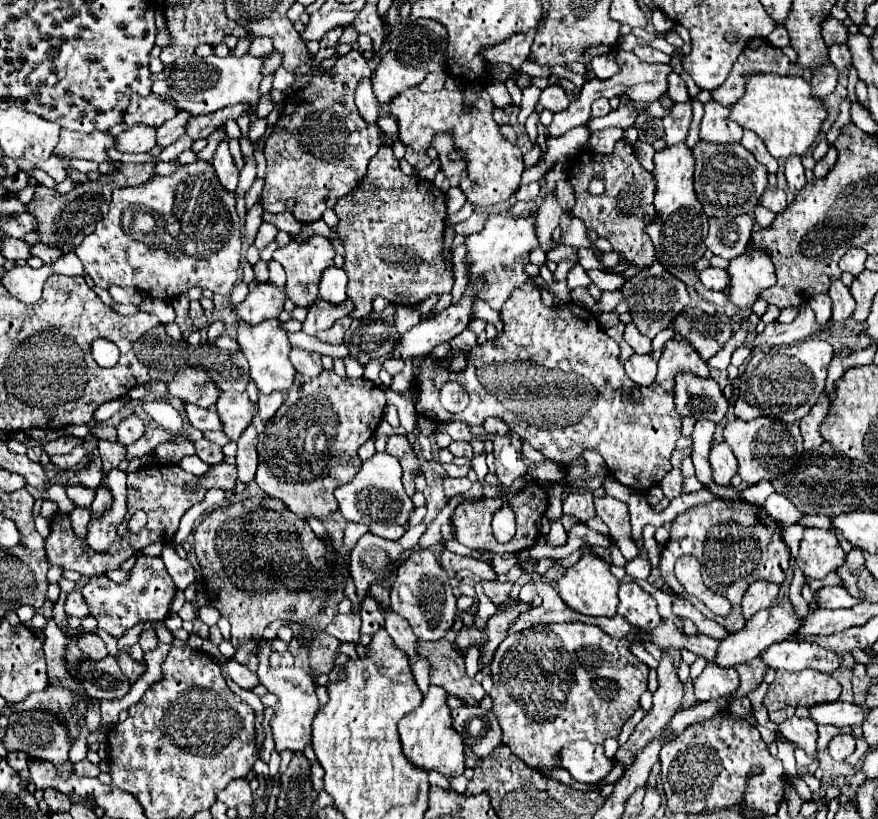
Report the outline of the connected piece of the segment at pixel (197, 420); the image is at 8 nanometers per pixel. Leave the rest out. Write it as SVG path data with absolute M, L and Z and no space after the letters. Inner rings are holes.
M183 403L183 409L187 413L187 419L193 427L205 431L205 429L221 429L223 425L219 425L219 415L209 411L209 409L201 409L197 405L189 405L189 403Z

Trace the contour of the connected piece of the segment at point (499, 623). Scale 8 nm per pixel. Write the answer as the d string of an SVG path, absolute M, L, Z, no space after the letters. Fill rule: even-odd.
M515 601L513 605L505 607L503 611L497 611L493 617L487 619L483 629L477 629L475 625L463 625L463 629L457 633L453 647L457 653L465 655L471 645L479 649L481 655L481 667L487 667L493 659L495 649L501 645L501 641L507 637L507 631L519 617L519 613L531 609L531 601Z

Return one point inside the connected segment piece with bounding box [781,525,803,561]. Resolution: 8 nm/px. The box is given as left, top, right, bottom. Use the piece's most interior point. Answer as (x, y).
(791, 537)

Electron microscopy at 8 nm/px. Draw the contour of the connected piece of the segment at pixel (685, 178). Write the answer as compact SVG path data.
M685 143L667 147L659 153L655 153L655 213L657 217L645 227L645 233L651 237L655 245L655 259L663 263L663 267L681 279L685 285L693 287L699 295L707 291L699 275L695 271L695 261L699 261L705 253L705 237L707 237L707 215L703 213L703 207L699 205L699 199L693 191L693 165L695 159L691 157L691 151Z

